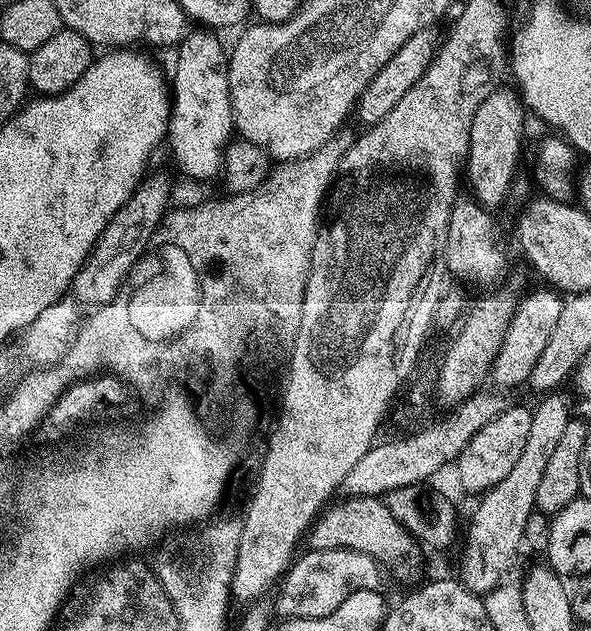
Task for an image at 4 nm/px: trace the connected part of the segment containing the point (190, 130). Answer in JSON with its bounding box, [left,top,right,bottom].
[167,29,235,179]

